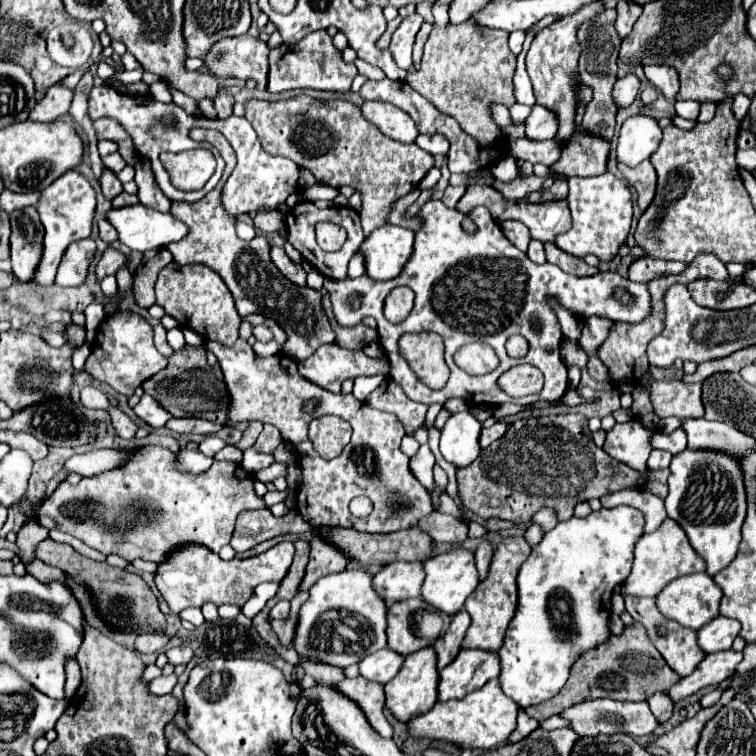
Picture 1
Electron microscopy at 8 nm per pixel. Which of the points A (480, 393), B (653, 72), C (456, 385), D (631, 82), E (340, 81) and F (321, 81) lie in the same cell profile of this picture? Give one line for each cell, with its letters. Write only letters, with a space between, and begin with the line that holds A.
A C
B
D
E F

